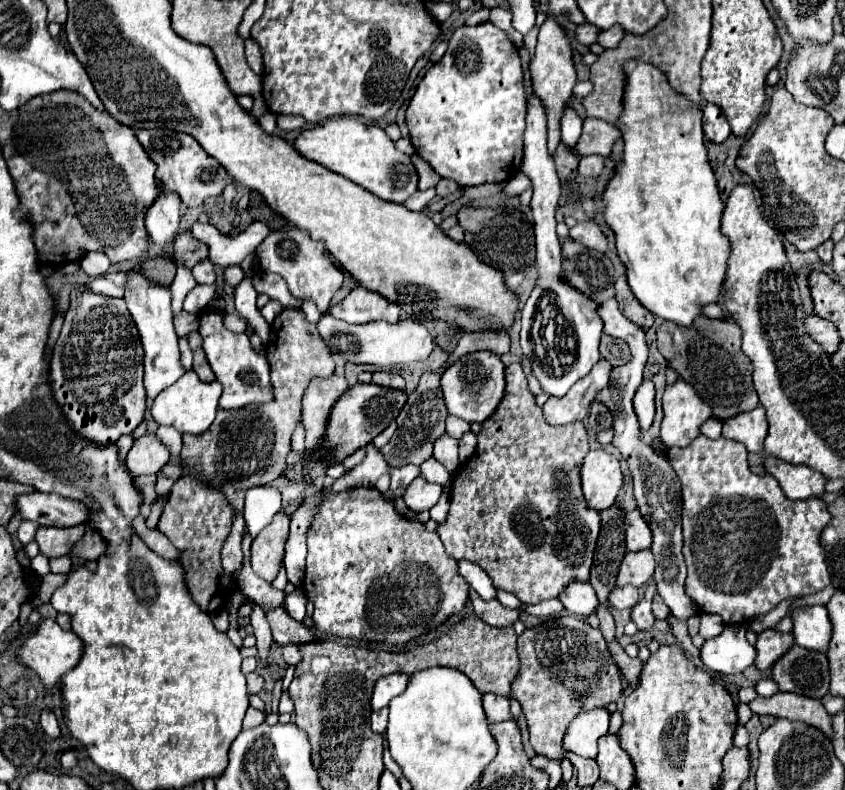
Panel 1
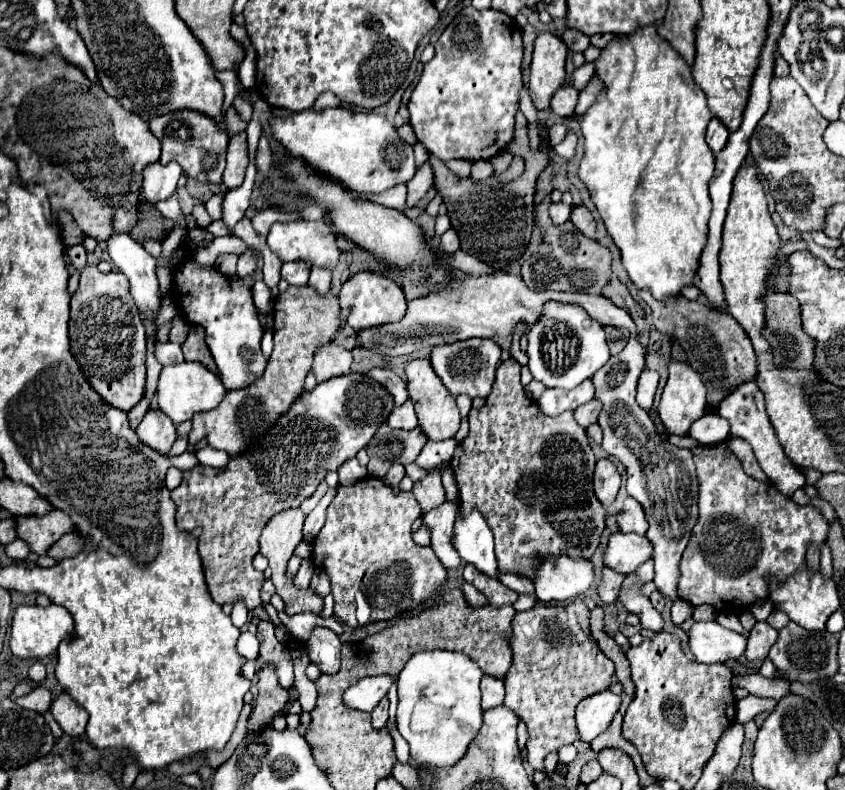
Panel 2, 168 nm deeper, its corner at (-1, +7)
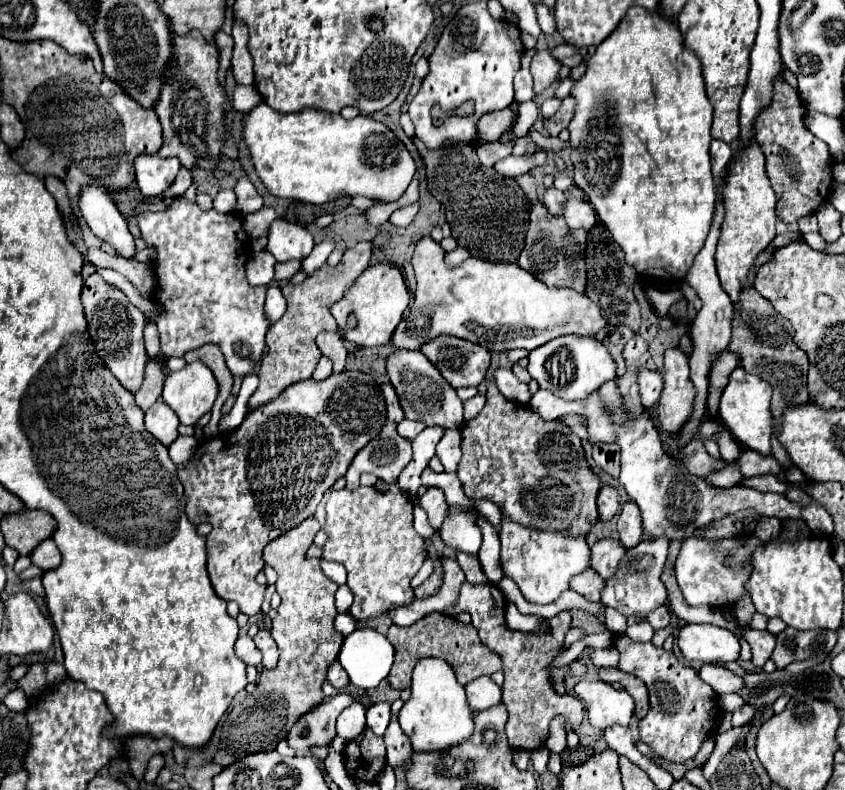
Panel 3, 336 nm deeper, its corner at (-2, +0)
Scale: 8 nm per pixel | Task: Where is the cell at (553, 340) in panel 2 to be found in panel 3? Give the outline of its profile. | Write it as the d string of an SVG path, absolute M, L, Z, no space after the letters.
M559 336L557 340L531 350L527 370L531 378L537 380L539 388L549 390L563 400L587 398L605 380L611 380L615 376L615 364L609 356L609 350L601 340L593 336Z

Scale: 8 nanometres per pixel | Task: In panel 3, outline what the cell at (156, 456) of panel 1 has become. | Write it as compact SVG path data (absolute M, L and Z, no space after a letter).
M157 400L147 412L145 412L145 428L149 434L153 434L161 444L171 446L179 432L177 432L179 420L177 416L167 408L163 400Z

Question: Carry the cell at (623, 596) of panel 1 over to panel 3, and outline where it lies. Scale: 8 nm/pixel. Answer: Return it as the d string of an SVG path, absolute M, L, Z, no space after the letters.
M593 568L577 574L571 580L571 590L579 592L581 596L585 596L591 602L599 602L601 600L601 588L605 588L605 580L601 580L601 576L597 576L597 572L593 572Z

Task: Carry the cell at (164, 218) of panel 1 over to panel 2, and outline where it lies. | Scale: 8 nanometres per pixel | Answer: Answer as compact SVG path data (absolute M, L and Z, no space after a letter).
M152 163L144 169L144 183L142 183L142 191L146 201L150 203L158 203L166 197L170 197L176 191L178 179L182 175L182 169L178 163Z

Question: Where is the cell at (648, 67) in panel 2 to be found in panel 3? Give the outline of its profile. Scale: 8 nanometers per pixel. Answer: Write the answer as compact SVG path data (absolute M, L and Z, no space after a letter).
M633 6L629 8L625 22L621 22L621 26L609 36L605 38L605 42L601 42L597 46L597 52L587 58L587 72L577 80L571 96L577 100L577 108L575 108L575 116L569 124L569 144L571 144L571 162L573 162L573 148L579 152L585 152L585 160L575 164L575 186L581 188L591 206L595 208L597 216L601 218L601 222L607 226L607 230L611 232L613 240L621 246L621 250L625 252L625 262L629 266L635 268L637 274L643 276L651 276L651 278L671 278L681 282L687 274L687 270L691 268L695 256L699 254L699 250L705 244L711 220L713 220L713 210L715 210L715 178L711 174L711 162L709 162L709 142L711 142L711 114L713 108L707 100L705 94L705 84L703 84L703 76L701 76L701 62L697 60L697 56L687 50L683 46L683 38L681 32L677 28L677 24L665 20L657 10L649 12L645 8Z

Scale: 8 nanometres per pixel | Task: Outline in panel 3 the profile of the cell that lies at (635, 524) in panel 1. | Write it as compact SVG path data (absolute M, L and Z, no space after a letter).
M627 502L623 504L621 516L617 520L617 532L619 532L619 540L625 548L633 548L641 542L641 510L637 508L637 504Z

